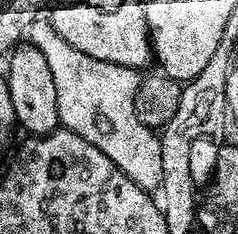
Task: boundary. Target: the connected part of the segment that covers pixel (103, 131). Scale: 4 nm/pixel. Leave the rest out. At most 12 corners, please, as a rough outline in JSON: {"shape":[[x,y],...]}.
{"shape":[[45,16],[27,38],[55,76],[60,125],[156,191],[160,137],[142,75],[83,56]]}

